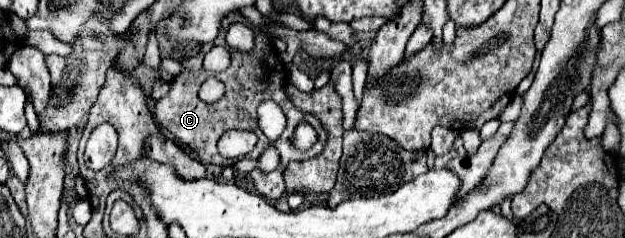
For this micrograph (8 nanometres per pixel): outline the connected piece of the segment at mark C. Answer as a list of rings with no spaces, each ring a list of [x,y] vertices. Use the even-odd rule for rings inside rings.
[[[257,31],[255,35],[255,47],[251,49],[251,57],[231,57],[231,67],[219,75],[215,75],[217,79],[221,79],[225,83],[225,95],[223,99],[215,101],[213,105],[207,105],[203,103],[199,97],[197,97],[197,91],[203,83],[203,79],[209,77],[209,71],[203,69],[203,57],[209,49],[199,49],[197,55],[197,61],[189,61],[189,71],[183,71],[181,75],[177,75],[173,81],[171,81],[171,91],[157,101],[155,105],[155,119],[159,125],[167,127],[167,131],[175,137],[175,141],[187,145],[201,163],[209,165],[209,153],[217,153],[217,141],[221,139],[221,133],[225,133],[227,129],[245,129],[245,131],[253,131],[259,141],[255,145],[255,151],[249,153],[251,159],[259,159],[263,155],[263,151],[271,145],[271,141],[263,135],[263,131],[259,129],[257,125],[257,107],[261,101],[275,101],[285,117],[287,117],[287,127],[285,131],[281,133],[281,137],[275,141],[275,147],[279,151],[279,167],[271,173],[265,173],[261,169],[257,169],[257,181],[255,181],[255,169],[249,173],[249,181],[253,181],[255,189],[267,197],[267,199],[279,199],[285,191],[285,183],[283,183],[283,171],[285,171],[285,165],[291,163],[291,161],[303,161],[303,159],[309,159],[313,155],[317,155],[325,143],[327,143],[327,135],[325,135],[325,129],[321,127],[321,123],[313,117],[313,115],[305,115],[301,113],[299,109],[295,109],[291,105],[291,101],[287,99],[285,95],[285,83],[287,83],[287,73],[285,73],[285,67],[281,65],[275,49],[269,45],[269,39],[263,31]],[[243,69],[243,77],[239,77],[239,71]],[[299,123],[309,123],[315,131],[317,131],[317,143],[307,149],[307,151],[299,151],[293,147],[293,135],[295,135],[295,127]]]

